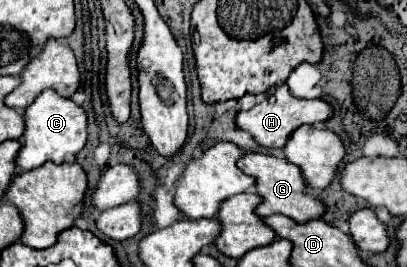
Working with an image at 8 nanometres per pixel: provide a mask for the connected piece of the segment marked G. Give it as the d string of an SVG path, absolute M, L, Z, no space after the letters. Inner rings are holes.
M245 153L239 161L237 167L255 179L255 187L257 187L257 195L261 197L261 203L257 205L255 213L259 217L267 217L273 213L281 213L285 217L291 217L293 221L309 221L309 219L319 219L325 213L325 205L313 197L305 193L307 183L303 181L299 169L295 169L295 165L291 165L285 159L273 157L273 155L263 155L263 153Z

